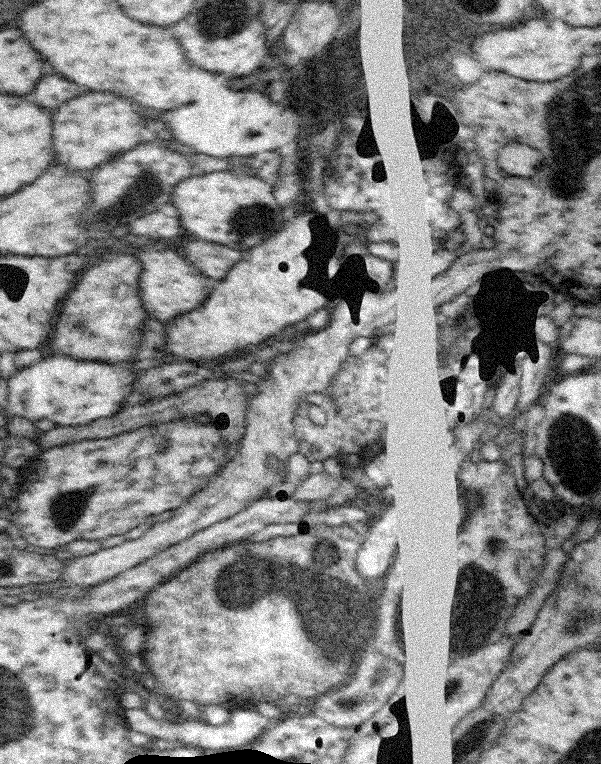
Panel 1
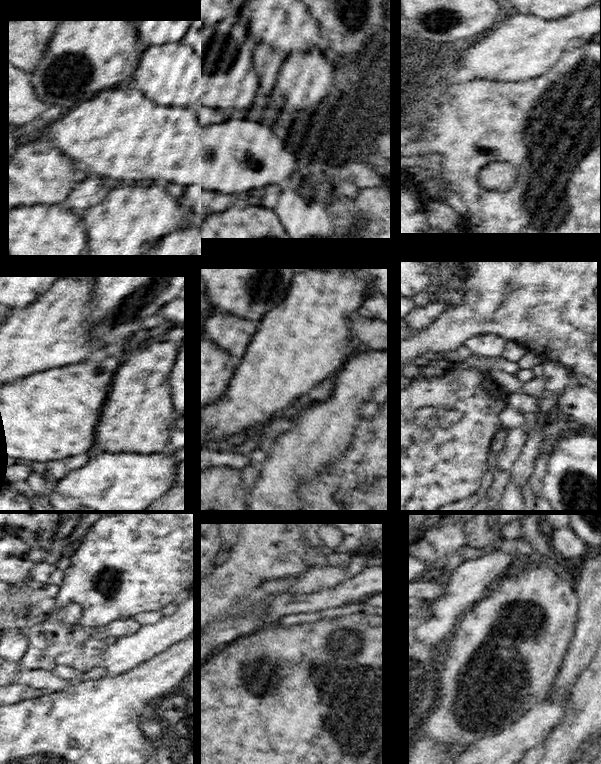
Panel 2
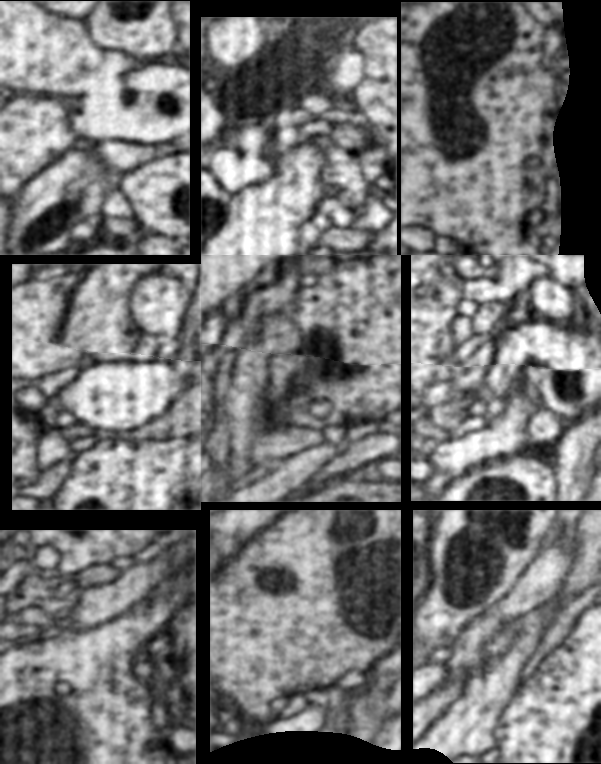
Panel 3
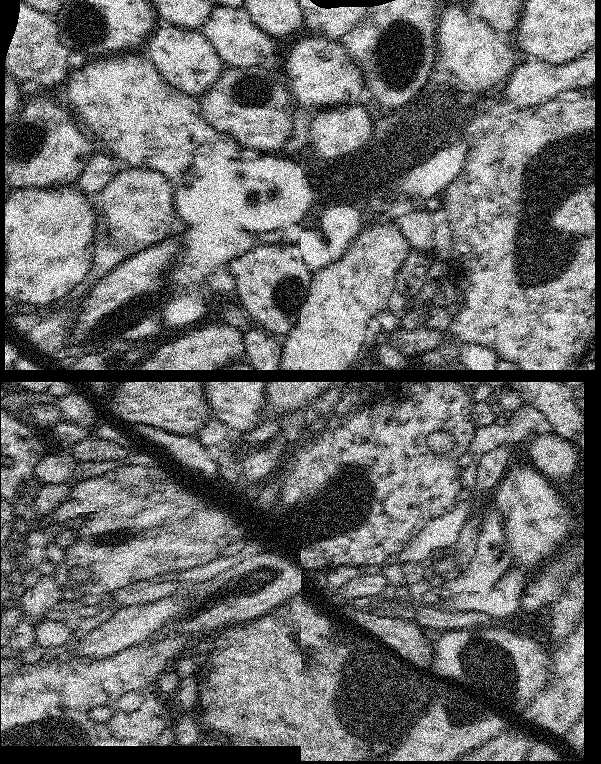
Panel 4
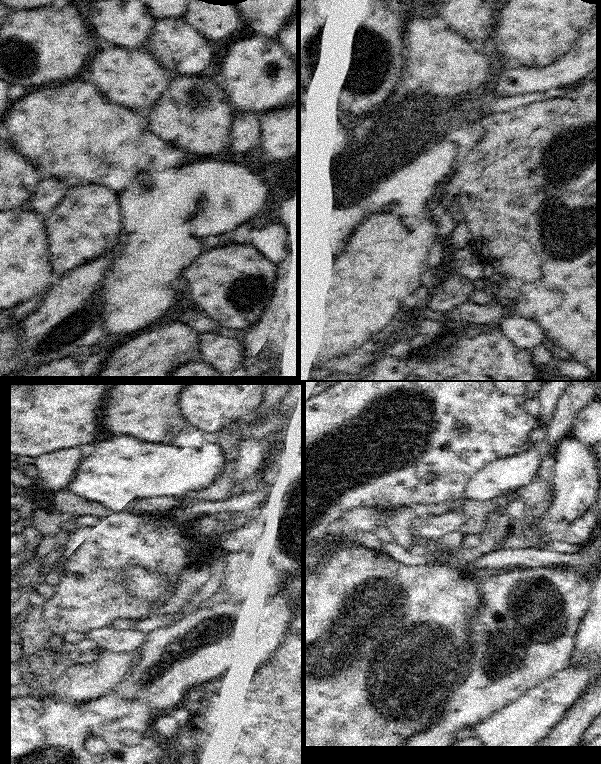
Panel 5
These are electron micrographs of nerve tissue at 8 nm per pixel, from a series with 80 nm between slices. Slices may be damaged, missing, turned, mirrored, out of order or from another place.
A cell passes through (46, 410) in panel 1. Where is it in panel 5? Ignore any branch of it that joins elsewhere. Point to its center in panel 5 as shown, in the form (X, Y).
(131, 476)

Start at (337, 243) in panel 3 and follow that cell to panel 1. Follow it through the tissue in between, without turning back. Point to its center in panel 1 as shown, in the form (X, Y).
(376, 272)

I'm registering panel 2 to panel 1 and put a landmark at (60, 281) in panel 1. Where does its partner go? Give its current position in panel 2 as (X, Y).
(93, 386)

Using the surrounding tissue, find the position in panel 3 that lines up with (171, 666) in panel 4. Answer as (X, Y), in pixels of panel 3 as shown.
(145, 653)

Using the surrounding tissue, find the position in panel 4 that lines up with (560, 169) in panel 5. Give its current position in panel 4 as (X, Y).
(546, 189)

